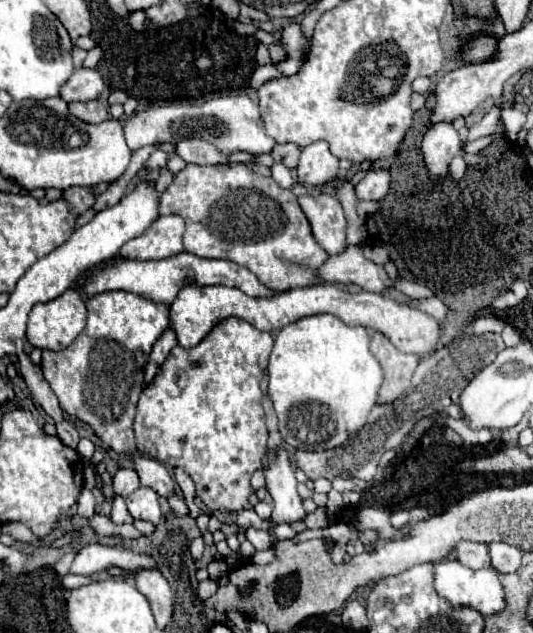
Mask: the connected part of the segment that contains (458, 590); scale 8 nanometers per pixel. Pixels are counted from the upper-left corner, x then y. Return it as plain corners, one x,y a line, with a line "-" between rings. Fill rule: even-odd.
442,559
442,561
434,563
434,589
440,597
448,599
452,605
472,607
472,609
480,611
482,615
500,613
500,609
504,609
504,589
492,569
474,571
474,569
460,565
454,559

